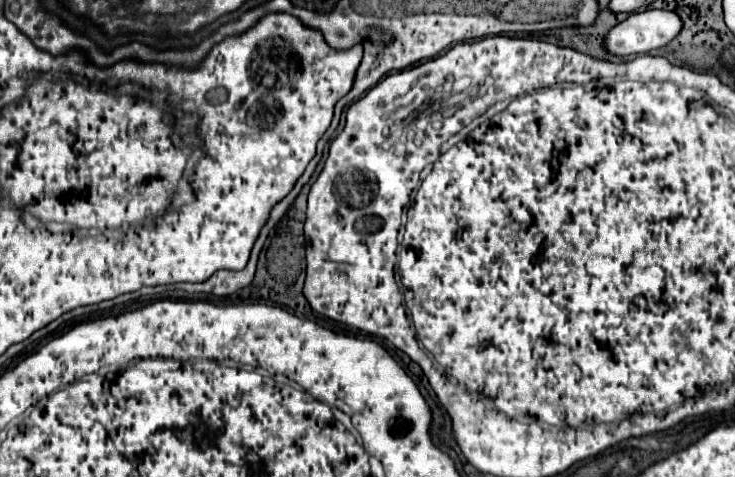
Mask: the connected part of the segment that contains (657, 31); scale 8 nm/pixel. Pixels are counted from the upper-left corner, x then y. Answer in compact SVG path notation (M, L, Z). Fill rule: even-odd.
M645 10L635 12L627 20L619 22L605 38L607 50L619 56L643 54L655 48L667 46L683 24L673 10Z

